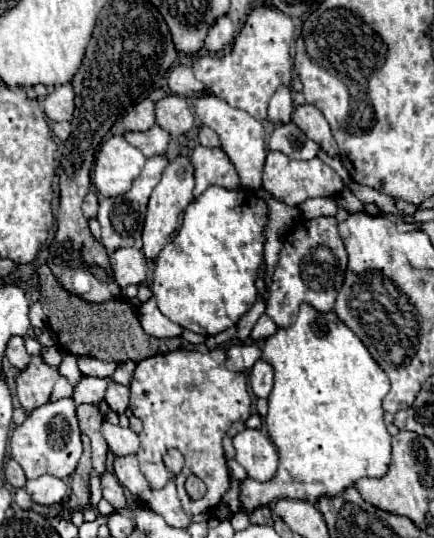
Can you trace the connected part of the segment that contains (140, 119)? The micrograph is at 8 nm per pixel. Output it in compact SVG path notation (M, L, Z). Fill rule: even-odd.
M150 98L142 100L140 104L136 104L126 116L124 116L124 128L126 130L148 130L156 124L156 116L154 116L154 102Z

